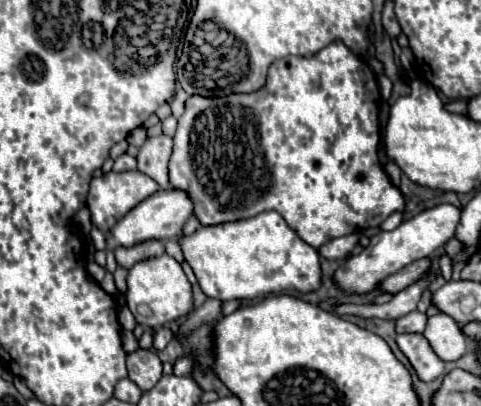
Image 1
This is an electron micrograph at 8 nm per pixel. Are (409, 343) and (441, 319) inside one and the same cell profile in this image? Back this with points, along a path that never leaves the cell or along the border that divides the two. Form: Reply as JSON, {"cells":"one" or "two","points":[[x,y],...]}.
{"cells":"two","points":[[422,332],[423,335],[425,335],[428,344],[430,344],[432,350],[435,352],[435,355],[438,356],[440,360],[446,362]]}

